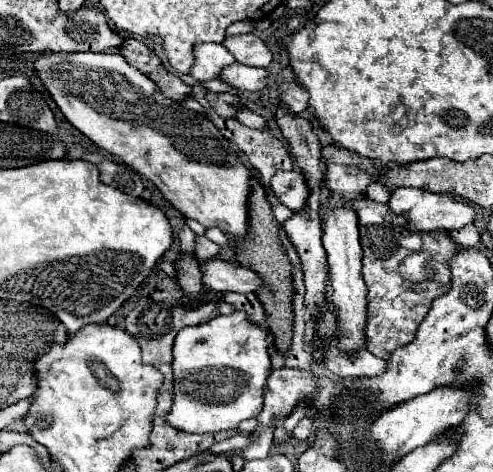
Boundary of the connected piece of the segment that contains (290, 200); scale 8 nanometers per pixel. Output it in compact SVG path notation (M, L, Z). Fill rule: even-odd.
M299 168L293 170L281 170L271 178L271 188L281 204L287 208L299 212L305 208L309 198L309 186L305 182L305 176Z

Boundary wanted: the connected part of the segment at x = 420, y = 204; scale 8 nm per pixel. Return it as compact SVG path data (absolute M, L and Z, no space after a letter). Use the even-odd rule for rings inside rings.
M395 188L389 200L389 206L395 214L403 214L409 218L409 228L419 232L433 232L433 230L459 230L475 222L475 208L459 198L447 194L433 194L419 188Z

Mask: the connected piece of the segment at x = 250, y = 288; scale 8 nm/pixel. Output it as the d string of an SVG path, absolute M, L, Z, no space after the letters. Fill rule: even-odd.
M213 258L205 264L203 284L217 292L257 292L263 288L261 276L245 266L233 266L219 258Z

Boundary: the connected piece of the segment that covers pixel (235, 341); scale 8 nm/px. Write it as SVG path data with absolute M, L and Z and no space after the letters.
M245 312L217 316L205 324L183 328L173 346L175 394L167 422L173 428L203 434L237 428L239 422L259 416L267 372L271 370L267 336L269 332L249 322Z

